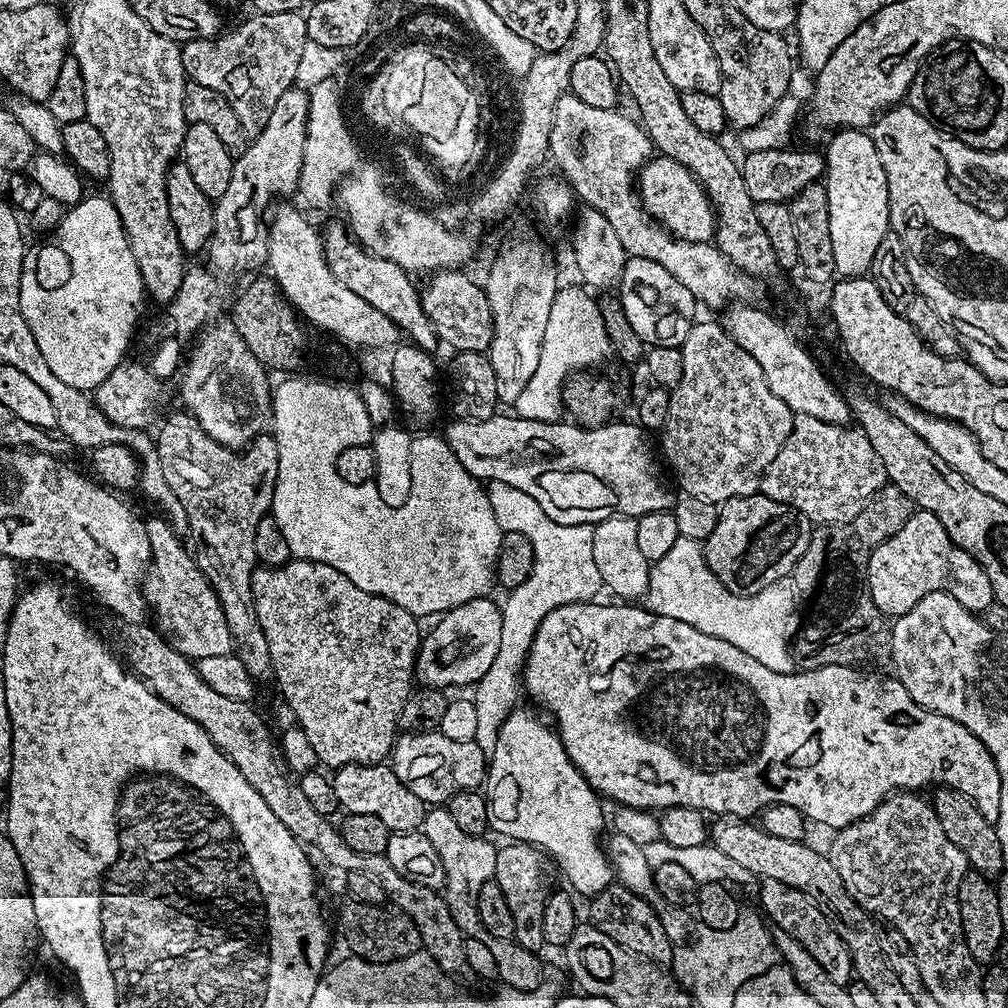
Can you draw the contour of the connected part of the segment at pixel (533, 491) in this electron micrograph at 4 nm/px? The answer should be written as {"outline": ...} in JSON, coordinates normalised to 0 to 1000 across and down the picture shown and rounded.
{"outline":[[[493,411],[481,417],[449,416],[447,420],[443,440],[471,476],[489,476],[500,484],[526,490],[550,518],[590,522],[606,512],[634,514],[668,503],[669,491],[655,469],[656,457],[653,452],[651,457],[640,426],[630,419],[581,425],[569,419],[534,419]]]}

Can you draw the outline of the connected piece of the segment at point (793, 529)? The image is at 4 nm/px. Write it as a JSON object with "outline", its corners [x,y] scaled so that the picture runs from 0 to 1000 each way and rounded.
{"outline":[[[751,490],[724,494],[713,501],[708,530],[697,537],[698,557],[702,564],[724,585],[733,591],[750,591],[760,581],[779,574],[796,550],[806,543],[806,517],[782,500]]]}

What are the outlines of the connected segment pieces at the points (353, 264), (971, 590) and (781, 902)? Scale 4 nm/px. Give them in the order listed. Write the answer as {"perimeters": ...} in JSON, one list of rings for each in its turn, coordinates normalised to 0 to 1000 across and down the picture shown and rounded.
{"perimeters":[[[[340,221],[337,222],[329,222],[319,230],[321,255],[331,276],[355,292],[355,296],[371,304],[371,308],[377,308],[383,315],[387,315],[387,319],[391,319],[402,334],[406,333],[404,336],[414,345],[429,347],[429,344],[434,344],[435,334],[427,315],[423,315],[423,308],[419,308],[418,287],[415,282],[413,286],[409,279],[412,277],[399,264],[363,249],[353,241],[348,229]]],[[[909,506],[889,530],[872,540],[862,555],[862,587],[867,601],[881,613],[899,609],[919,589],[940,587],[961,607],[974,609],[986,597],[978,565],[938,530],[927,510]]],[[[754,873],[753,881],[754,897],[758,900],[757,908],[763,914],[766,912],[771,917],[769,920],[773,924],[784,927],[797,940],[804,942],[808,954],[812,954],[812,958],[815,958],[815,962],[819,962],[819,966],[823,966],[823,970],[827,970],[827,974],[840,977],[847,968],[845,948],[835,935],[835,931],[831,931],[827,919],[817,908],[817,903],[813,901],[803,889],[796,887],[796,883],[782,881],[774,873]]]]}

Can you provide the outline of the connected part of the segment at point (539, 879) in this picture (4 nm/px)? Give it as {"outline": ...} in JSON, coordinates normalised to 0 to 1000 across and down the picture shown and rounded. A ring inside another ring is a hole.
{"outline":[[[504,835],[501,836],[501,838],[501,841],[497,840],[492,846],[492,868],[490,872],[492,877],[498,883],[498,887],[502,887],[502,895],[506,899],[506,907],[510,907],[510,919],[512,920],[512,927],[510,932],[512,936],[517,937],[522,942],[535,945],[537,941],[541,939],[540,928],[538,927],[538,907],[542,903],[542,899],[544,898],[544,891],[546,888],[546,880],[544,881],[544,865],[542,862],[540,862],[540,853],[542,854],[542,849],[541,846],[537,844],[537,842],[527,837],[521,837],[519,835]]]}

